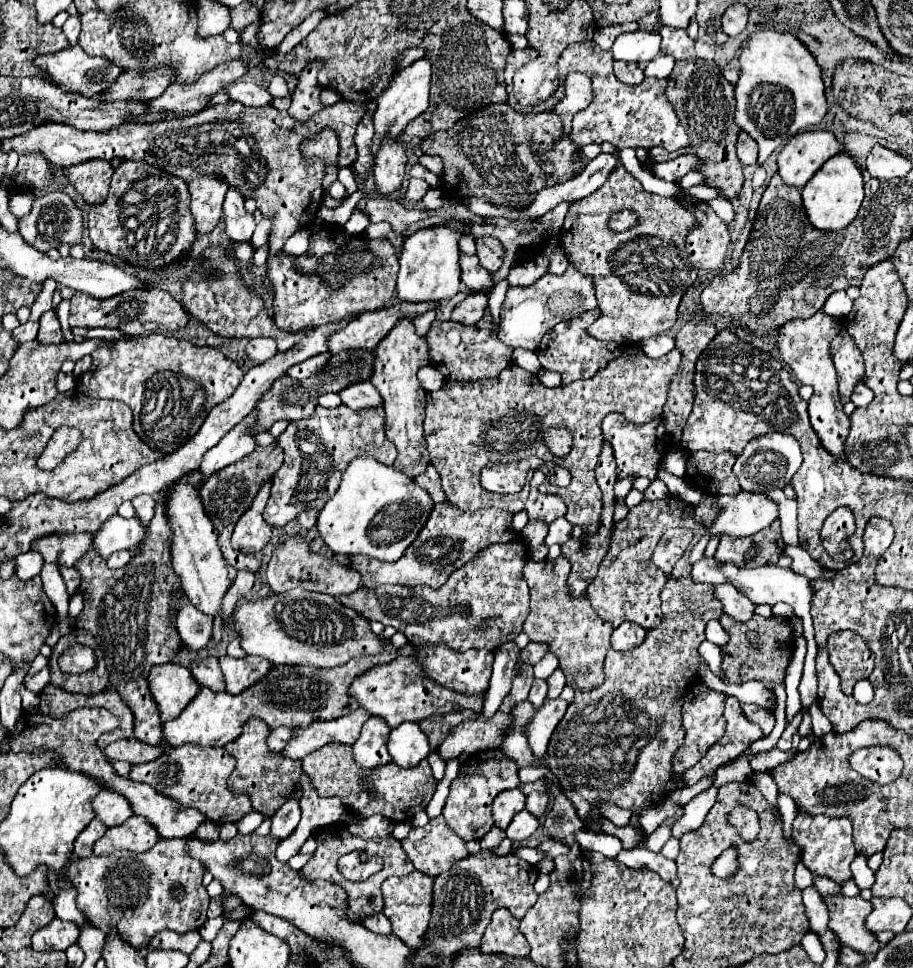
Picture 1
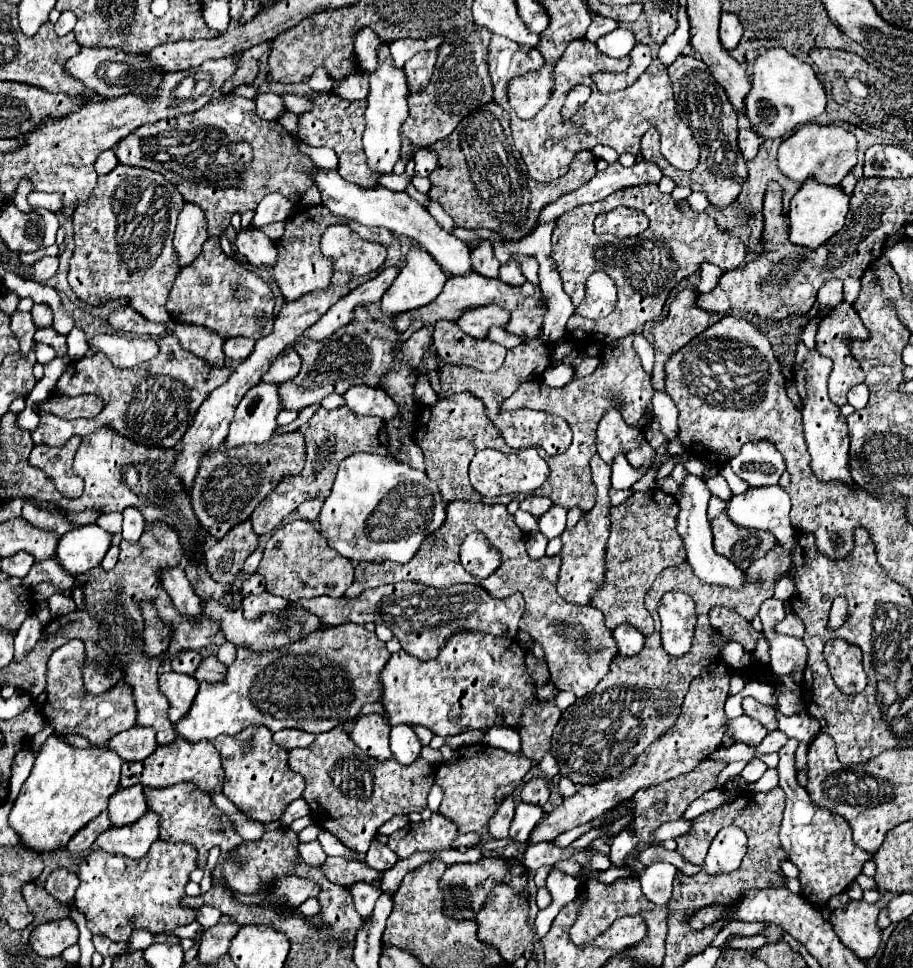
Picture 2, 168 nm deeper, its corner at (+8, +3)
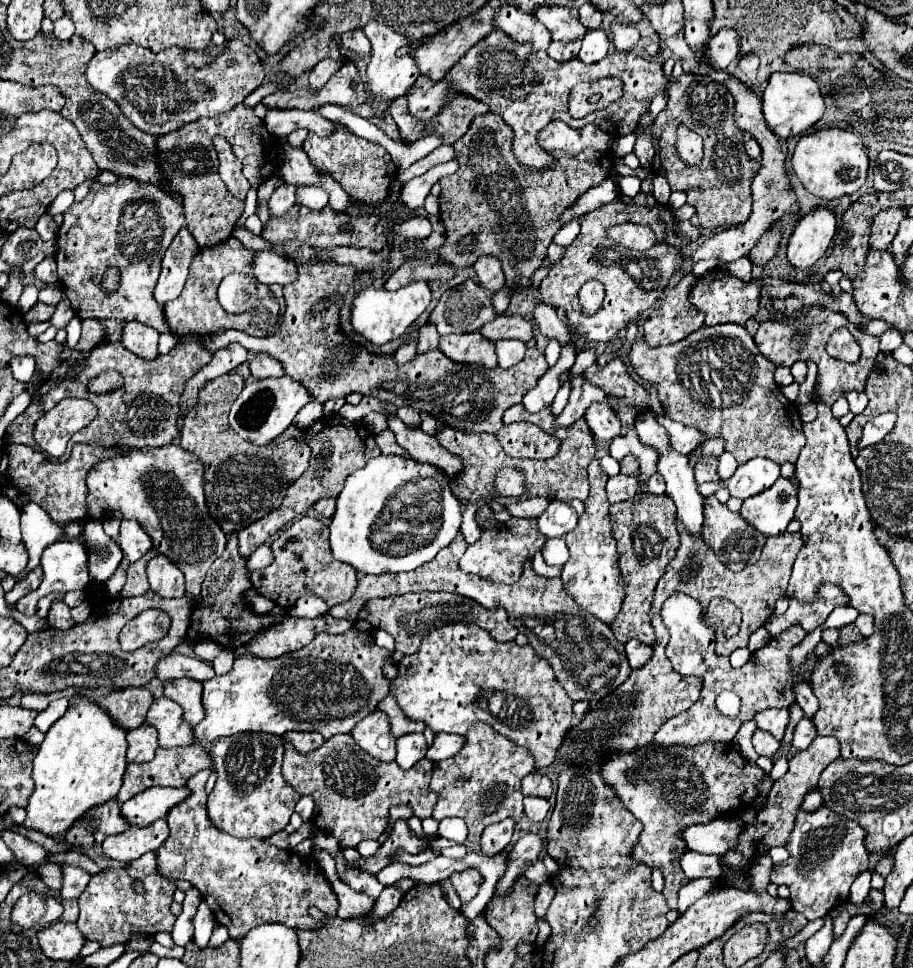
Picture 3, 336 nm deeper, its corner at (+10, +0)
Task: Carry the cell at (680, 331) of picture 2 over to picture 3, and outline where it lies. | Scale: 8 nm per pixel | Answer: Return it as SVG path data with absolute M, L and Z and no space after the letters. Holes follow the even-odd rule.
M690 273L686 275L664 299L664 303L654 309L642 329L644 339L650 347L660 345L672 345L676 341L682 341L690 333L698 331L704 325L704 313L698 311L688 299L690 291L696 285L696 277Z

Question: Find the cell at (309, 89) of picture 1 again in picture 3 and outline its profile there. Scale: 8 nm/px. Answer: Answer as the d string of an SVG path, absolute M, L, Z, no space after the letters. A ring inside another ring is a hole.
M334 123L334 131L328 137L308 135L302 149L308 153L312 163L316 163L316 167L332 173L336 177L336 181L352 197L358 197L362 201L380 203L380 199L384 199L390 183L396 177L396 167L392 165L390 153L384 147L380 147L378 143L372 143L372 141L366 141L366 139L354 135L344 123Z

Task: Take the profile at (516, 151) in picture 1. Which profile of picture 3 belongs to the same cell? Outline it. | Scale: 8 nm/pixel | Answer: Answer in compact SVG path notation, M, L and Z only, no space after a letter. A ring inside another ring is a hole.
M490 111L472 121L468 131L454 143L454 151L454 159L460 167L454 175L440 179L440 221L446 227L446 247L440 249L440 257L456 267L470 267L480 255L494 255L502 261L506 281L512 287L528 287L528 279L540 267L552 237L560 229L558 217L564 213L564 209L574 205L584 191L608 177L610 159L614 155L612 151L582 151L580 155L564 155L562 151L556 151L556 163L550 169L528 171L516 163L512 153L512 129L504 123L504 119L500 119L500 115ZM470 233L478 237L478 245L470 253L458 253L456 241Z

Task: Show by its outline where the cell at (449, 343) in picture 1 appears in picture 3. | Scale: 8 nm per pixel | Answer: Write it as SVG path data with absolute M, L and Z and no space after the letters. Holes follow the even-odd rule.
M480 333L444 335L440 337L438 349L454 363L478 363L486 369L494 369L498 365L494 343L484 339Z

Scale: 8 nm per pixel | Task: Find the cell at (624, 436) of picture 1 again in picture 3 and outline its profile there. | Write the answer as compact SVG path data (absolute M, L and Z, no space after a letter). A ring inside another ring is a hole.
M594 403L592 407L588 407L584 417L586 417L598 445L606 445L608 441L612 441L614 437L618 437L622 433L620 419L604 403Z

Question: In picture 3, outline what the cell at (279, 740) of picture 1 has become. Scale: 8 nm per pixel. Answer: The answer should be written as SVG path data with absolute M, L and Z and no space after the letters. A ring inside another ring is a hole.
M286 733L284 739L288 739L292 743L292 747L296 747L296 751L300 753L310 753L312 749L318 749L324 743L324 737L320 733Z

